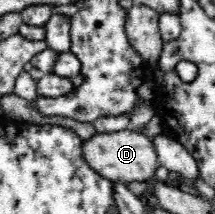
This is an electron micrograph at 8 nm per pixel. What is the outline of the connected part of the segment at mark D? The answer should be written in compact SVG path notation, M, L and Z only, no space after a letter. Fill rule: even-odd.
M133 128L94 134L87 141L83 141L82 156L94 171L113 183L146 182L155 177L156 168L160 166L153 139Z

